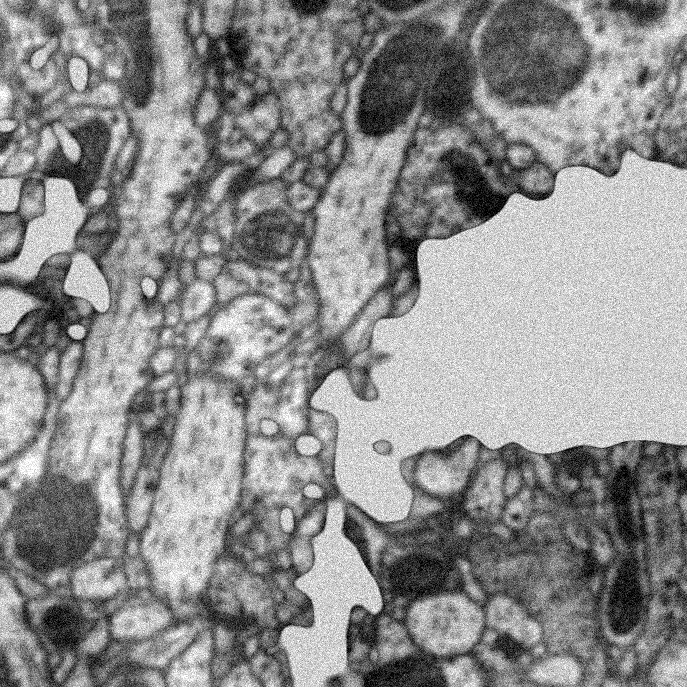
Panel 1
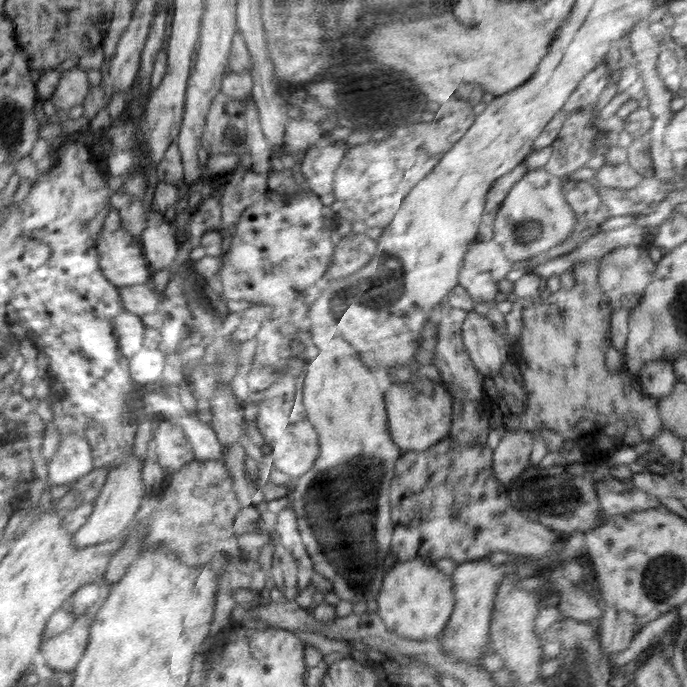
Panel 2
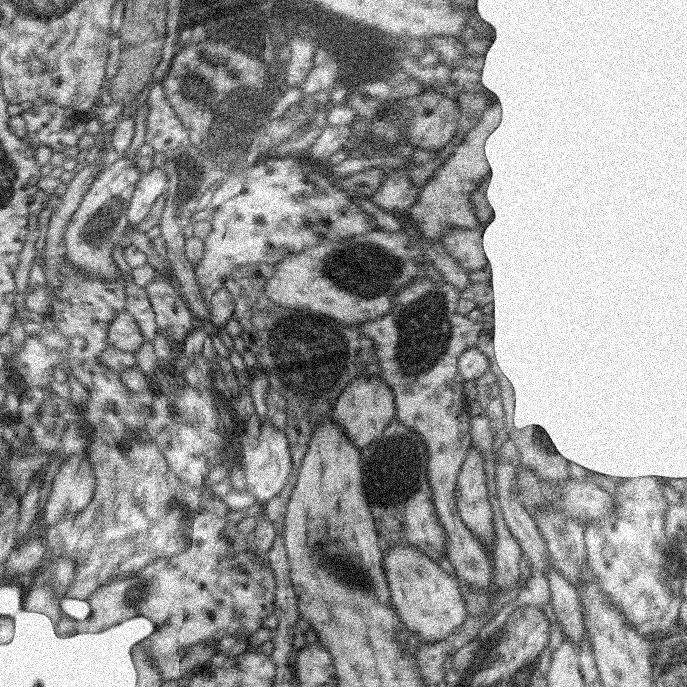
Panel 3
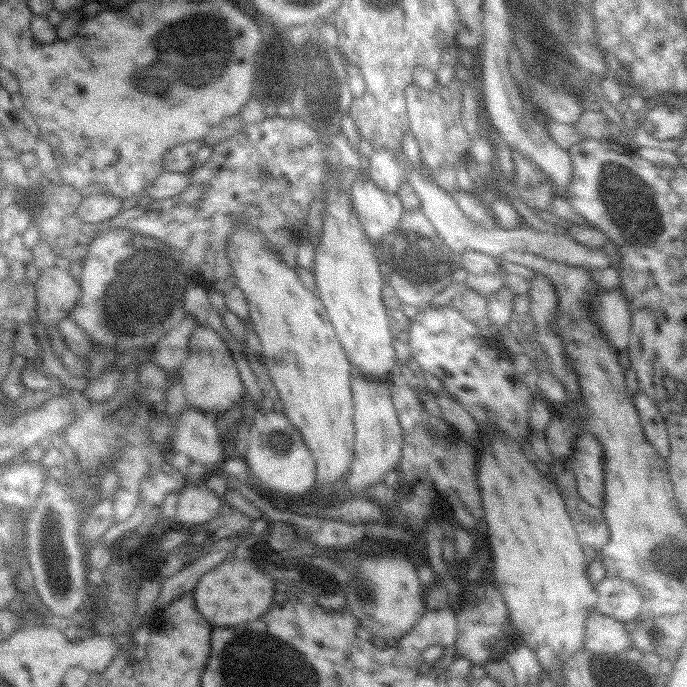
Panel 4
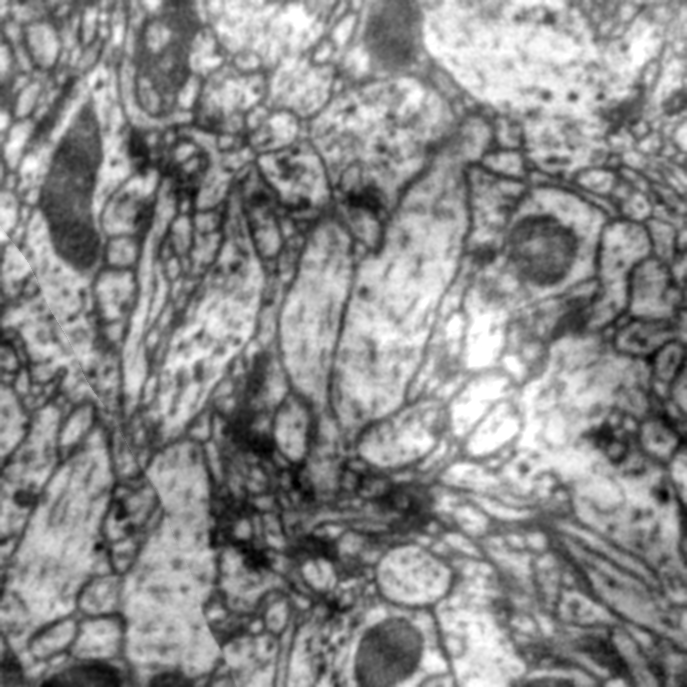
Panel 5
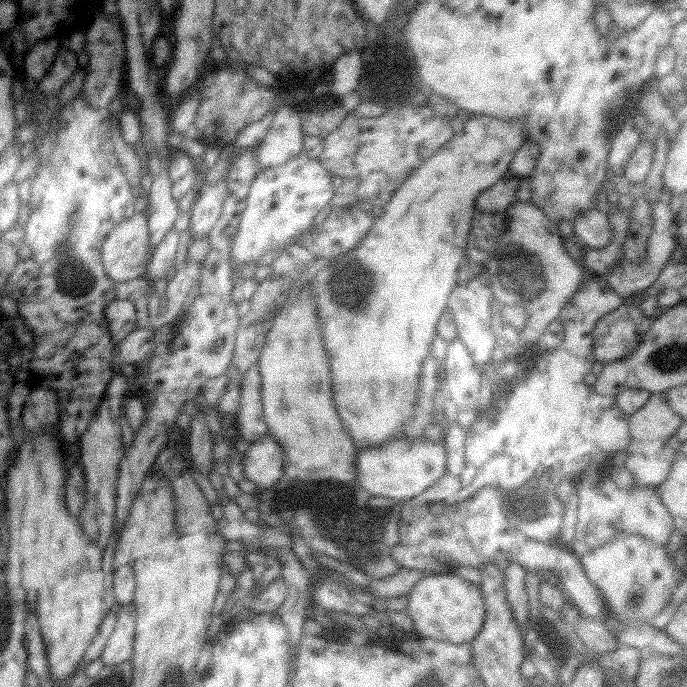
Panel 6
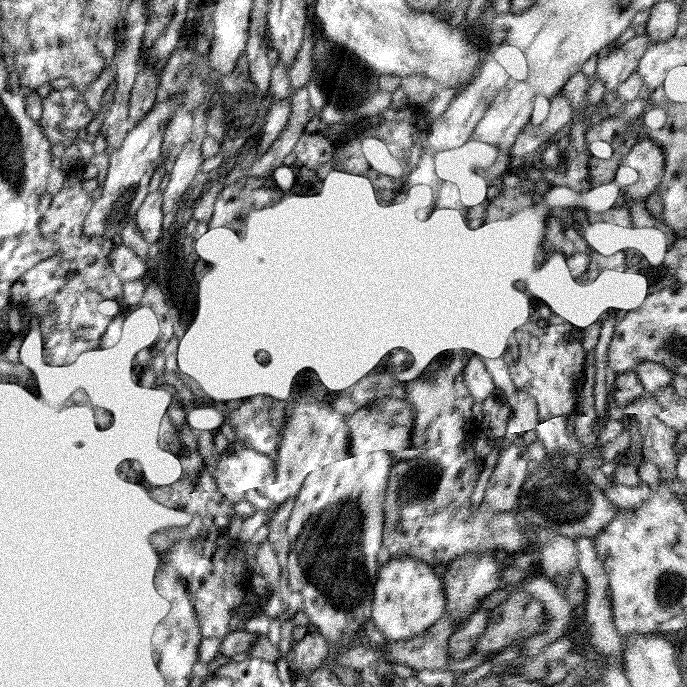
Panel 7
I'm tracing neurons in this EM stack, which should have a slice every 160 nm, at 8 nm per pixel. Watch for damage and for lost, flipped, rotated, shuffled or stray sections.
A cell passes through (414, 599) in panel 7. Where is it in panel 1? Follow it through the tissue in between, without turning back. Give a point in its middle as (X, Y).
(445, 625)

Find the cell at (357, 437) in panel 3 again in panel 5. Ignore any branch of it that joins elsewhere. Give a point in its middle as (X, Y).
(395, 445)

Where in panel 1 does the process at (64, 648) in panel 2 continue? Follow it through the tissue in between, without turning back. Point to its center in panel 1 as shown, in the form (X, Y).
(143, 616)

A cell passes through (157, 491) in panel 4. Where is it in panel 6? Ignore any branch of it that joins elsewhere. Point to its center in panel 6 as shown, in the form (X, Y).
(549, 415)

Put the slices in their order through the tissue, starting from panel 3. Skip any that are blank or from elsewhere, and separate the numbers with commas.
3, 7, 2, 6, 5, 4, 1

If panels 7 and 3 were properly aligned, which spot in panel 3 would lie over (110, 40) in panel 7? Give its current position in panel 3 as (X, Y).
(98, 65)

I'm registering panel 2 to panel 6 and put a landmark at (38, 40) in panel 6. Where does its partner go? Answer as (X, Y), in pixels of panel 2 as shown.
(60, 52)

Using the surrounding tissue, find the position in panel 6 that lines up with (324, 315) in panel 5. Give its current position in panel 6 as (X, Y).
(312, 342)

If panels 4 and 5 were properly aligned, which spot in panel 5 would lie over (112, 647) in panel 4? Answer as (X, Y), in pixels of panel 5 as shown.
(571, 649)

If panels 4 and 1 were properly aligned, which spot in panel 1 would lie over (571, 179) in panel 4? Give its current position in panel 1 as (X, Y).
(126, 154)

